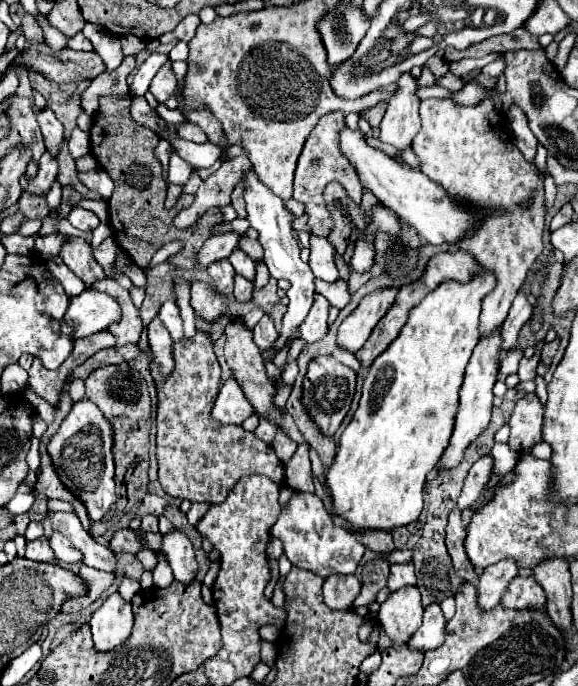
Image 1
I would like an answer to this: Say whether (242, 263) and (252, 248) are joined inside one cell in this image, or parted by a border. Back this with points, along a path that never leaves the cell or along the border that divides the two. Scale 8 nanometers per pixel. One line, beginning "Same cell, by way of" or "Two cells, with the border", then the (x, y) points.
Two cells, with the border (239, 248), (243, 250), (243, 252), (245, 252), (245, 254), (247, 254), (249, 258), (252, 258), (256, 263)

